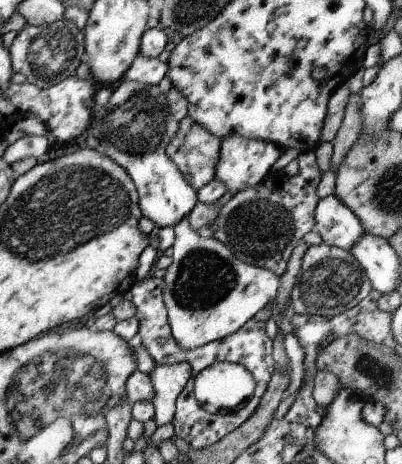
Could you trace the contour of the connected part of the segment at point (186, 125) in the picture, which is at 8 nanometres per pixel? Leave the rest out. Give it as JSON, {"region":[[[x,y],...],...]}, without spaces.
{"region":[[[185,116],[178,122],[177,132],[167,144],[165,156],[175,164],[187,184],[198,190],[213,180],[220,144],[220,138]]]}

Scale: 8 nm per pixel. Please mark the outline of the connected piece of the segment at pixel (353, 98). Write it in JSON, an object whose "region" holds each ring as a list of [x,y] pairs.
{"region":[[[360,91],[355,94],[348,94],[341,124],[332,140],[330,166],[334,171],[341,164],[341,160],[345,158],[345,154],[349,152],[353,142],[357,140],[361,132],[361,112],[359,112],[361,100],[359,100],[359,94],[361,94]]]}

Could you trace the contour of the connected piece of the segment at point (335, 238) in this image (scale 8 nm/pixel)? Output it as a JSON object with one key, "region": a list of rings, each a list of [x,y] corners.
{"region":[[[334,194],[318,200],[313,210],[313,222],[322,242],[345,251],[366,233],[355,214]]]}

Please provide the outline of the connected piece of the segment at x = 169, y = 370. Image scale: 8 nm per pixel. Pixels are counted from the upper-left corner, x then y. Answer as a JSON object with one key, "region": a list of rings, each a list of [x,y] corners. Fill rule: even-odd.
{"region":[[[187,362],[170,365],[155,365],[148,374],[153,388],[153,427],[171,424],[175,412],[174,402],[191,377],[191,366]]]}

